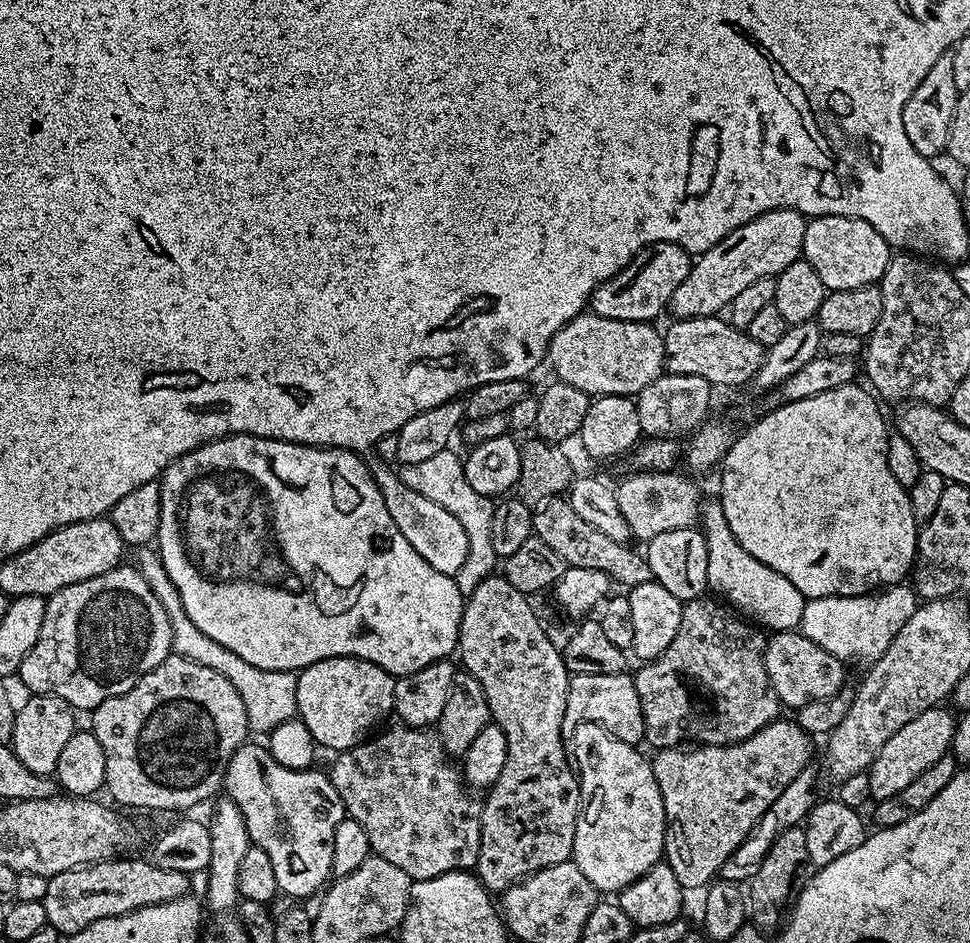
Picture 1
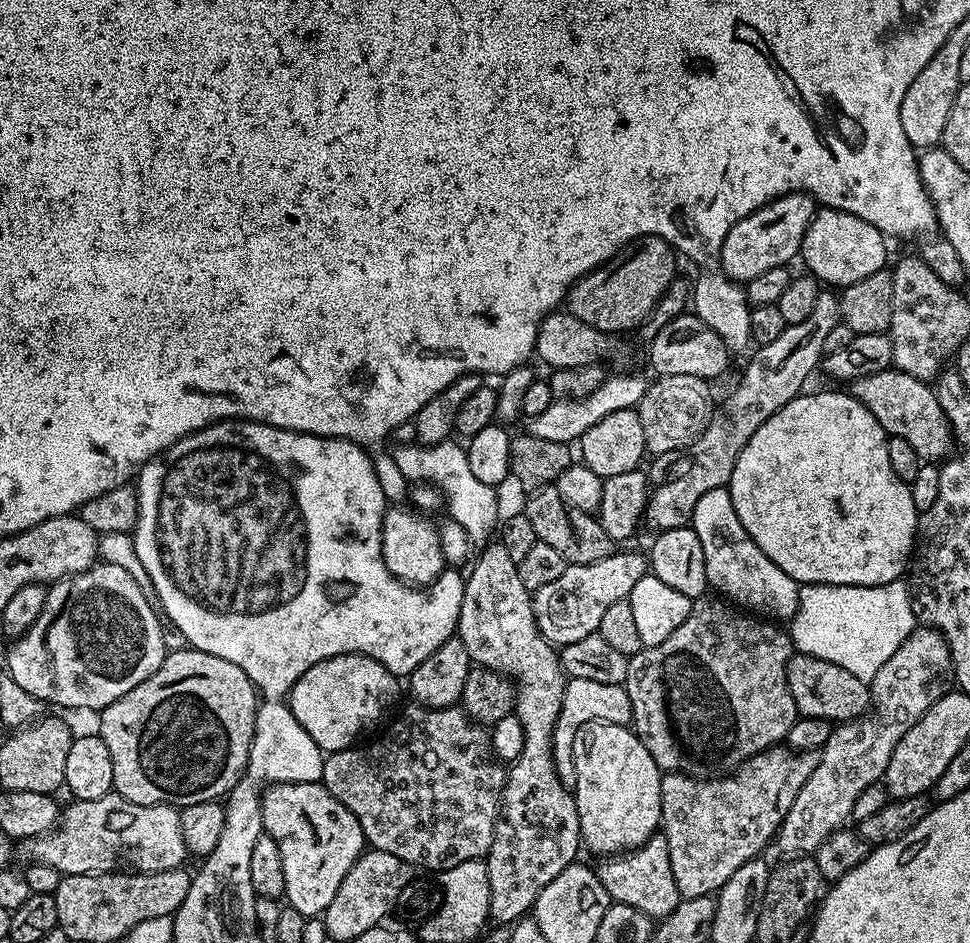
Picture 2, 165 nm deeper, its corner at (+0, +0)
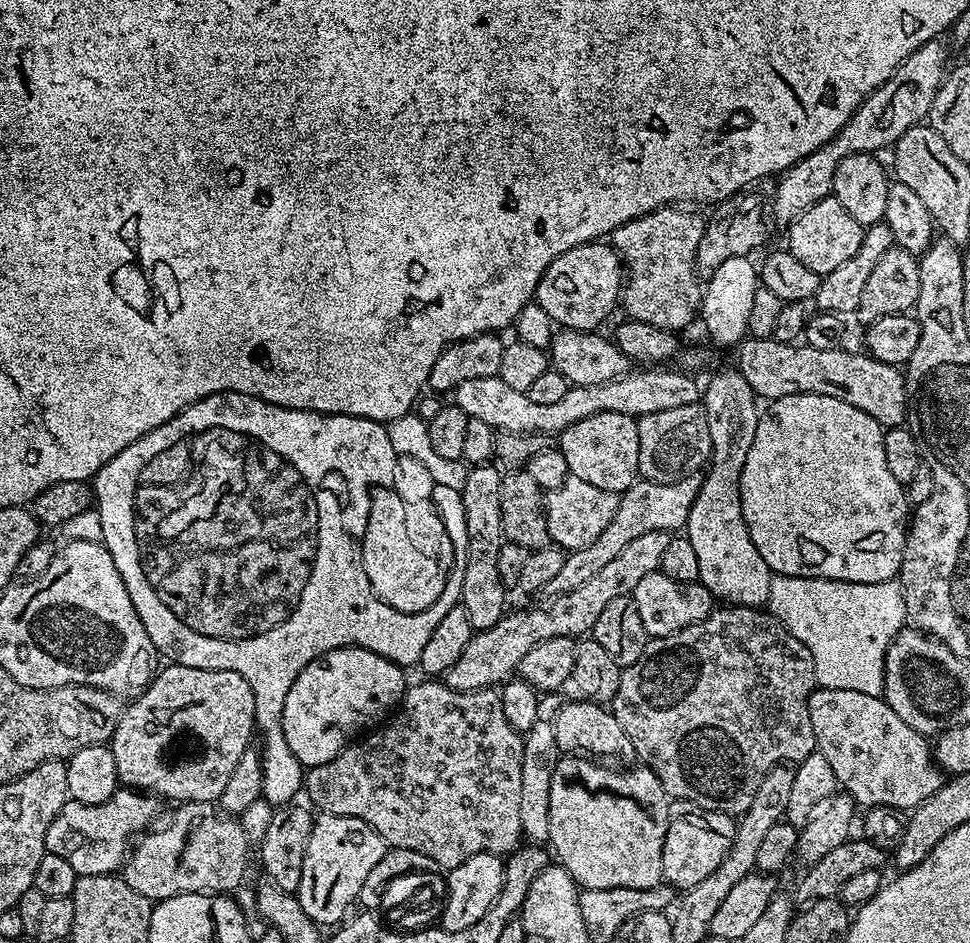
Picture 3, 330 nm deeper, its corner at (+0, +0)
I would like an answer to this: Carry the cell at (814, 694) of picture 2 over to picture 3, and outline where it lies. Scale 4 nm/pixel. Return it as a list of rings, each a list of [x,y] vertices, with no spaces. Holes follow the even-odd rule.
[[[813,687],[810,698],[808,699],[808,709],[810,710],[810,726],[814,726],[814,738],[816,739],[816,751],[821,752],[823,756],[830,762],[830,767],[836,775],[837,785],[851,796],[857,805],[871,806],[874,804],[882,804],[884,806],[894,806],[901,810],[911,810],[917,808],[926,798],[930,798],[930,794],[934,794],[940,789],[942,783],[941,769],[930,763],[930,746],[924,742],[925,737],[921,733],[916,732],[906,722],[902,722],[902,718],[898,718],[898,714],[894,714],[894,710],[885,700],[878,696],[870,694],[861,694],[858,690],[838,690],[834,688]]]

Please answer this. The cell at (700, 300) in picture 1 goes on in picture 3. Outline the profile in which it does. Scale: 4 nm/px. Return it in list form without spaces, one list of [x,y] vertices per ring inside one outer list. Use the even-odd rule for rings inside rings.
[[[943,39],[926,42],[898,66],[898,70],[880,88],[874,89],[865,97],[860,109],[850,117],[845,126],[828,144],[824,144],[806,158],[799,160],[795,168],[789,168],[779,177],[780,185],[772,196],[772,216],[781,226],[787,226],[797,220],[810,206],[833,195],[832,183],[838,169],[847,158],[857,154],[872,154],[879,148],[895,145],[906,134],[906,130],[917,127],[927,117],[942,83],[944,64]],[[921,119],[921,120],[920,120]],[[856,152],[856,153],[855,153]],[[844,160],[844,161],[843,161]]]

